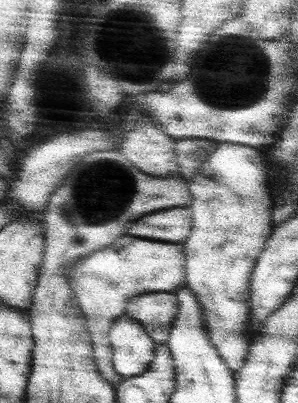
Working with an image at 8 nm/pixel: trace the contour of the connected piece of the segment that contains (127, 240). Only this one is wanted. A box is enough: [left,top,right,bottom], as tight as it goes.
[70,234,188,386]

